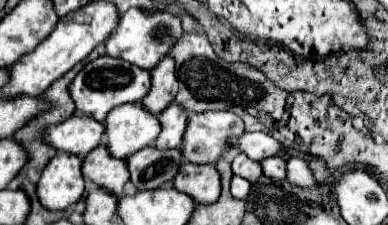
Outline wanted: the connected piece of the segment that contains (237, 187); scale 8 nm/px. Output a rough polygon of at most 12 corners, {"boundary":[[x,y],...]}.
{"boundary":[[241,177],[231,179],[231,195],[245,199],[251,183]]}

